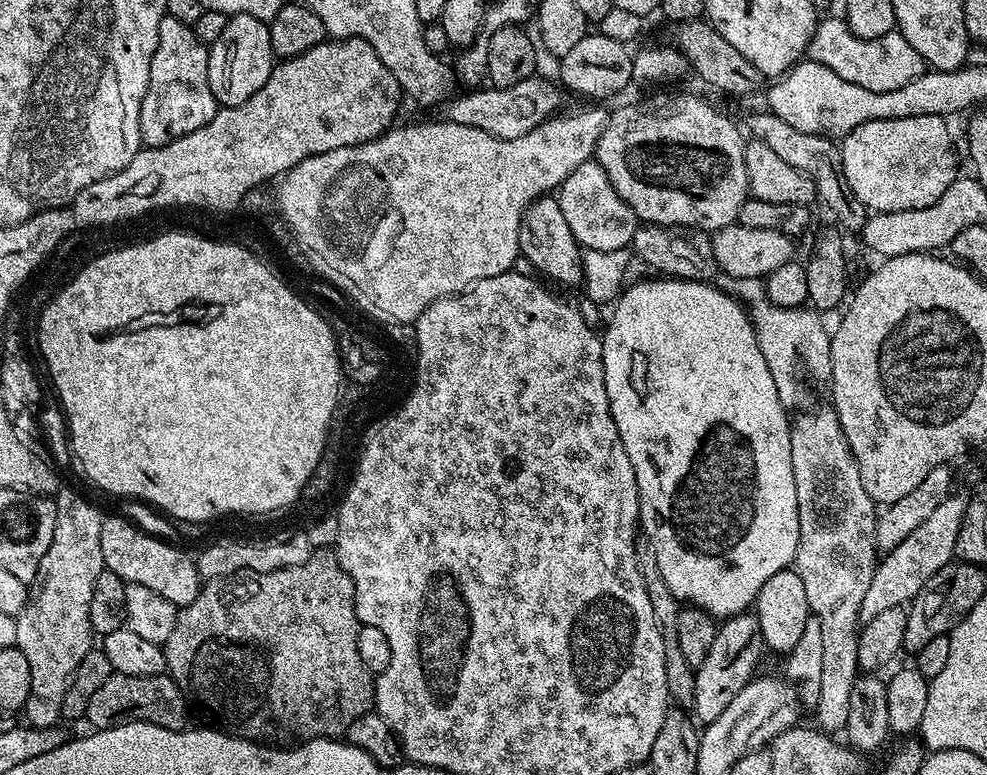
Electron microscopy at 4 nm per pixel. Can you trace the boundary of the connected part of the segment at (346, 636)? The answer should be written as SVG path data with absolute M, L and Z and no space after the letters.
M316 550L310 558L306 558L306 562L296 566L275 568L269 572L231 572L229 576L219 576L216 580L207 581L194 602L177 611L174 631L162 646L168 663L166 672L193 705L201 704L217 720L217 725L223 726L229 733L243 736L245 740L267 742L272 746L288 746L293 742L314 740L317 736L340 738L347 733L354 718L362 718L362 714L373 711L376 699L374 673L364 665L358 654L358 634L361 627L356 613L354 582L350 574L346 574L346 570L340 565L335 551Z

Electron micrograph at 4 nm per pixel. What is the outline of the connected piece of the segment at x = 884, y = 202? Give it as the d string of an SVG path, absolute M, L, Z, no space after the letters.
M915 116L914 118L898 118L897 120L871 120L855 128L850 135L843 137L842 143L839 145L840 157L842 158L840 171L843 172L850 190L854 190L858 202L862 202L864 207L872 212L897 212L898 210L909 212L910 210L922 210L926 206L934 206L934 202L938 202L938 198L942 198L942 194L946 194L948 187L958 179L958 172L956 172L956 148L952 145L952 132L948 129L948 124L949 121L942 116Z

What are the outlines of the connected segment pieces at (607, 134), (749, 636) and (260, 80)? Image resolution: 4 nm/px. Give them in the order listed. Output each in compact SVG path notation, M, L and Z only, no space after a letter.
M676 90L613 111L606 130L602 130L602 138L596 143L594 159L606 170L622 202L634 210L637 221L658 224L669 230L699 230L711 234L737 223L742 202L750 199L744 161L746 136L736 129L730 117L723 116L702 97L672 91Z
M751 611L729 616L717 627L714 646L710 646L706 662L695 669L694 702L690 708L701 725L714 722L714 718L718 718L718 714L722 714L722 710L734 702L734 694L738 694L738 690L742 690L742 686L746 686L757 675L756 663L760 660L763 648L764 640L760 636L758 618Z
M245 12L231 15L226 30L222 30L222 35L208 49L210 90L214 90L217 105L233 108L258 94L258 90L266 86L266 78L270 78L273 63L268 24Z

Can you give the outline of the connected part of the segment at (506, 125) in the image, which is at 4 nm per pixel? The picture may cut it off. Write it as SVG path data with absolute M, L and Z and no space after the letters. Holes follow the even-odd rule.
M539 75L530 77L526 82L518 82L518 86L494 88L491 86L472 90L469 96L453 98L443 105L442 116L445 120L453 120L455 124L465 124L483 132L489 132L498 138L522 138L530 134L543 122L561 111L561 89L548 80L540 80ZM480 91L481 92L476 92ZM560 91L560 92L559 92Z

